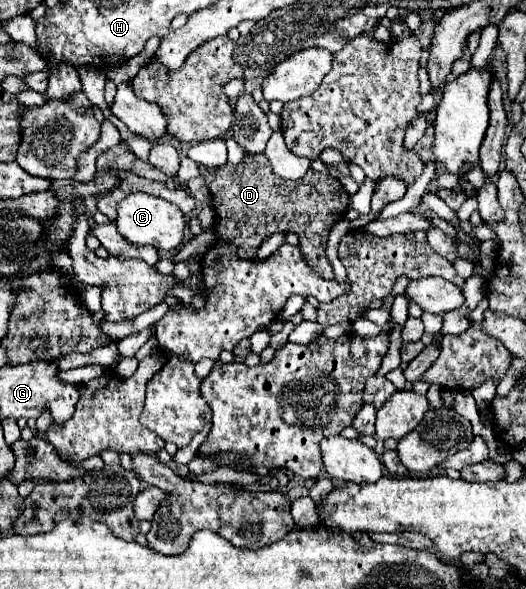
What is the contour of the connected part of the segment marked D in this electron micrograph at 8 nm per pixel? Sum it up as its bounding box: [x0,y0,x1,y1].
[200,154,350,278]

